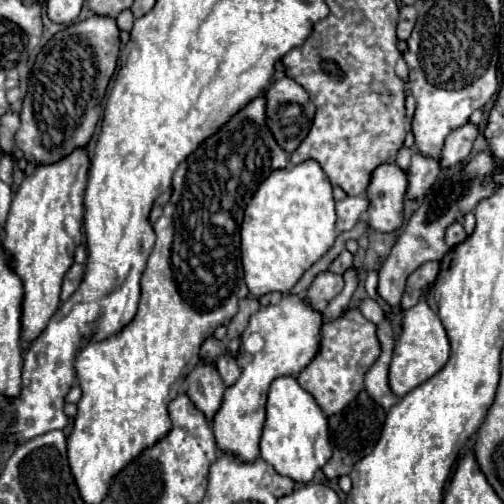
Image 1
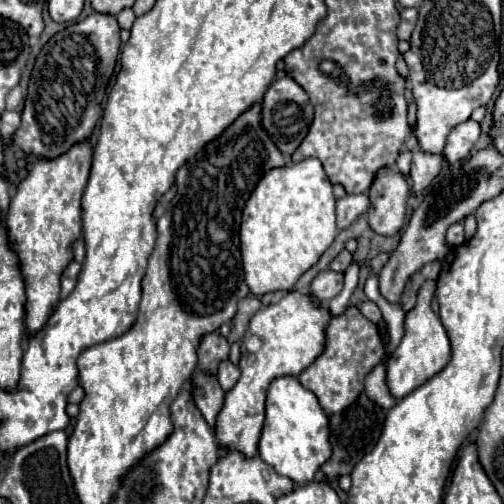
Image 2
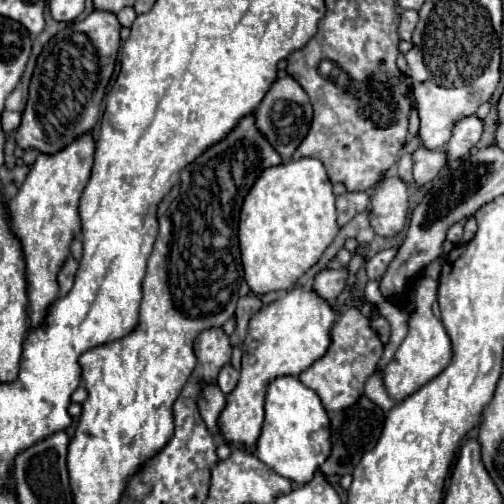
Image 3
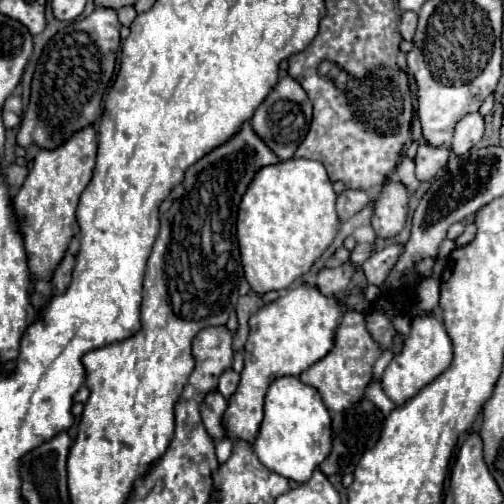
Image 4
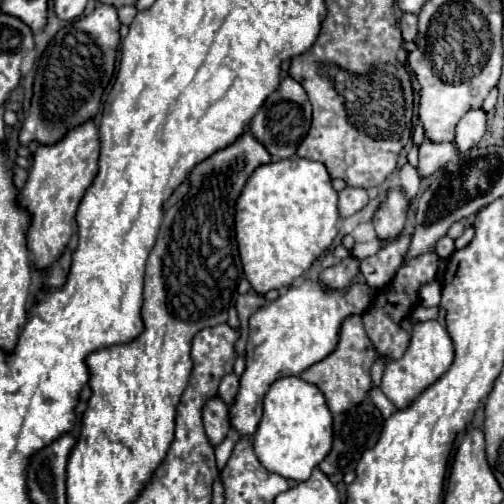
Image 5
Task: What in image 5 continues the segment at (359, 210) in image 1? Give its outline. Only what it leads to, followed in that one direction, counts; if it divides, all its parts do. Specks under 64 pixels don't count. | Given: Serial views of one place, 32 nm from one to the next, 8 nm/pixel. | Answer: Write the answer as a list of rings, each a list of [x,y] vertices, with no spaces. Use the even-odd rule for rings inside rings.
[[[344,188],[340,194],[338,194],[338,212],[340,212],[340,218],[348,218],[352,214],[356,214],[358,210],[362,210],[366,204],[368,204],[370,196],[366,190],[362,188]]]

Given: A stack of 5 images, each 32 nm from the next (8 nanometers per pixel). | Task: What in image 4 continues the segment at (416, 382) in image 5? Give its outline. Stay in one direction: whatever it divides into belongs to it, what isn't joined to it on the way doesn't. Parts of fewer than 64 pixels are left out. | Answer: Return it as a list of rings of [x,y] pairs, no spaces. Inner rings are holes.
[[[426,278],[416,286],[416,304],[420,308],[420,316],[412,318],[410,334],[406,336],[402,350],[394,356],[394,360],[386,366],[382,374],[382,388],[390,400],[396,404],[404,404],[408,398],[412,398],[420,388],[424,388],[428,382],[432,382],[436,376],[440,376],[452,362],[452,342],[446,334],[446,328],[442,322],[438,322],[432,316],[432,306],[438,304],[438,280]]]

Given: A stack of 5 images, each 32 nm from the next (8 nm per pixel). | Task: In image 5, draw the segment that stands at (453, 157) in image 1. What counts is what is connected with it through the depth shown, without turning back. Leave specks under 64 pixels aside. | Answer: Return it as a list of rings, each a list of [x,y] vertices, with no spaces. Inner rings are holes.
[[[472,110],[462,116],[462,120],[456,126],[456,138],[454,146],[458,152],[468,152],[474,144],[480,142],[486,130],[486,114],[482,110]]]

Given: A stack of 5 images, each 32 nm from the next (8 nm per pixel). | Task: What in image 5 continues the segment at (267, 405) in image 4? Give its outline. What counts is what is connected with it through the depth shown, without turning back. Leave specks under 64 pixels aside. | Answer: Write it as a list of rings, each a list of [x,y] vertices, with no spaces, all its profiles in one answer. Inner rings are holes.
[[[298,376],[278,378],[266,398],[264,416],[254,434],[254,452],[270,472],[276,472],[288,480],[304,482],[312,470],[326,458],[332,448],[332,414],[324,402],[322,392]]]

